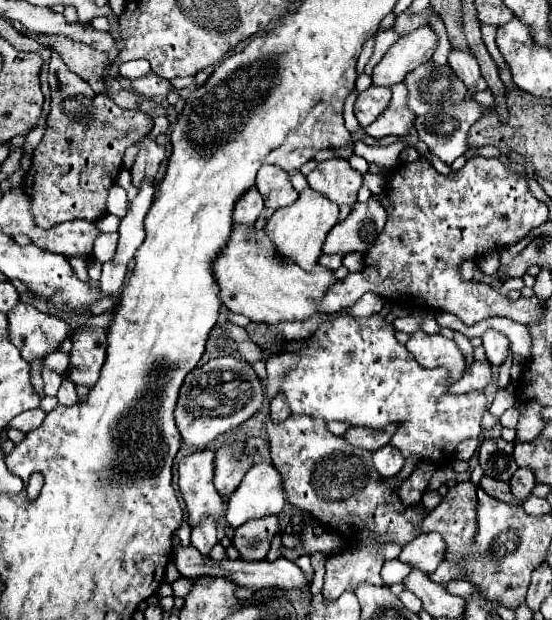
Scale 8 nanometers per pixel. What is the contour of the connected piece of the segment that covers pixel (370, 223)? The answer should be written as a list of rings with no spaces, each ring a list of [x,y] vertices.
[[[379,201],[355,203],[349,217],[329,231],[323,243],[323,253],[367,251],[381,233],[387,219],[385,215],[387,213]]]

